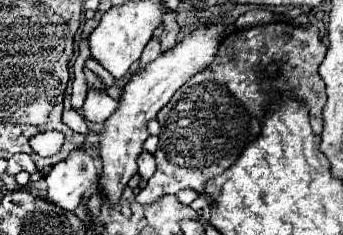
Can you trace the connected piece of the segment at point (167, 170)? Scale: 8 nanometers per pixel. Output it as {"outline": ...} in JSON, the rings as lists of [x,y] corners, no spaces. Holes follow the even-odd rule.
{"outline":[[[274,21],[248,29],[236,29],[224,37],[214,63],[194,75],[174,99],[158,113],[162,125],[160,143],[156,151],[156,173],[148,185],[136,195],[138,203],[158,201],[162,195],[176,195],[180,189],[192,187],[196,193],[204,191],[204,183],[226,171],[244,151],[244,143],[256,139],[262,117],[266,115],[272,89],[292,87],[302,103],[310,107],[310,123],[316,135],[322,133],[322,109],[326,93],[318,67],[326,55],[326,43],[318,35],[316,25],[296,27],[292,23]],[[278,61],[282,65],[280,77],[264,79],[262,67]]]}

